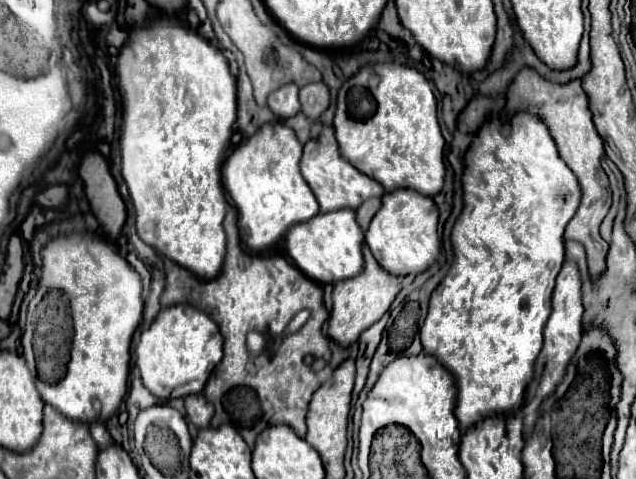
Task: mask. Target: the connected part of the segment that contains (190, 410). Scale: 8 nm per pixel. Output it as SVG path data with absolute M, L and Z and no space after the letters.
M191 395L185 397L185 409L187 409L187 419L197 427L197 429L205 429L209 427L215 409L211 407L211 403L203 397L203 395Z

